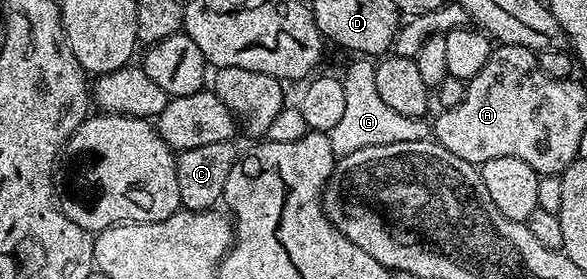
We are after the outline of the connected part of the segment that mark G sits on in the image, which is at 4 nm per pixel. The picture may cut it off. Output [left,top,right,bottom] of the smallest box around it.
[329,57,429,157]

